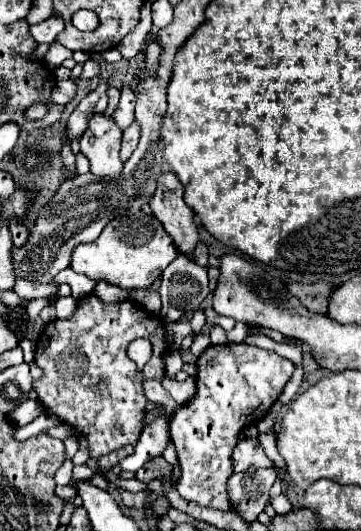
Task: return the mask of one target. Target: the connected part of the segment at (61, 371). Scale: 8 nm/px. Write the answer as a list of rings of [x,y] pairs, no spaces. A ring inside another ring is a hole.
[[[91,290],[87,296],[83,296],[75,308],[75,312],[61,320],[53,320],[45,326],[37,348],[35,348],[35,364],[43,370],[43,378],[33,384],[39,402],[53,412],[61,422],[73,426],[79,434],[83,434],[89,442],[89,454],[93,460],[99,460],[101,456],[123,448],[127,444],[135,446],[139,440],[139,434],[145,428],[145,406],[147,396],[143,394],[143,382],[145,380],[163,380],[165,378],[165,354],[169,350],[167,332],[163,320],[159,316],[149,314],[141,304],[123,300],[115,304],[107,304],[95,296],[95,290]],[[135,338],[147,338],[153,344],[153,356],[145,364],[143,372],[137,370],[135,362],[127,358],[127,346]]]

